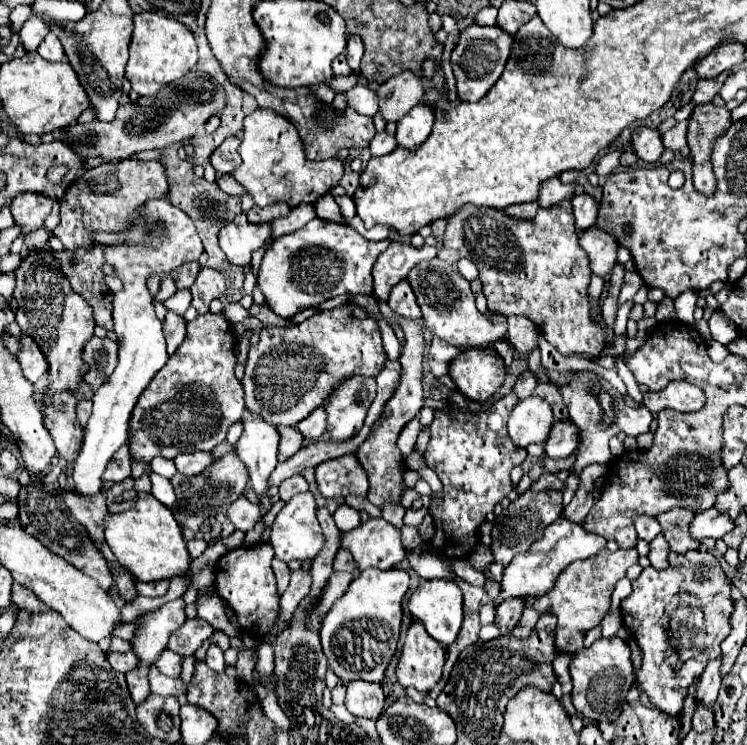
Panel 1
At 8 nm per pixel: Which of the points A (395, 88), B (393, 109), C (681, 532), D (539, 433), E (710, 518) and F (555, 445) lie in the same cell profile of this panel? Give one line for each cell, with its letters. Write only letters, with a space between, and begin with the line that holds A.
A B
C
D
E
F

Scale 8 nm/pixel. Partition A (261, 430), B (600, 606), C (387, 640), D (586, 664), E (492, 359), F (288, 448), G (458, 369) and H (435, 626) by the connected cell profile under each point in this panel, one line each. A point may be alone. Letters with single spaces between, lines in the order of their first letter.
A
B
C
D
E G
F
H

